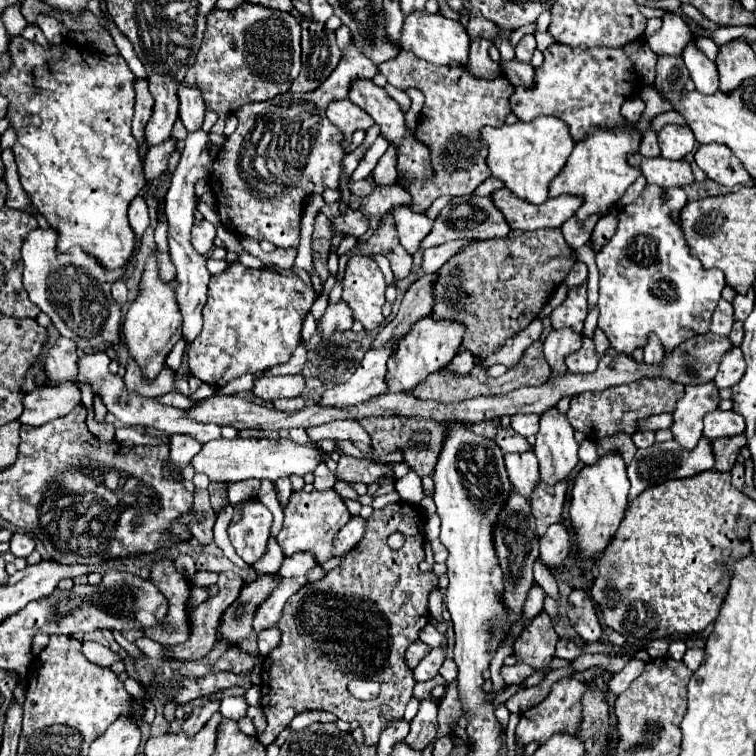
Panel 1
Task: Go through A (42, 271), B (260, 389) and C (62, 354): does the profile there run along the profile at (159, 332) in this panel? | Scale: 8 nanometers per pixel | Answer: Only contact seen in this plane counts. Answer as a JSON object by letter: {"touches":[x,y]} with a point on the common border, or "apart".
{"A":{"touches":[122,320]},"B":"apart","C":"apart"}

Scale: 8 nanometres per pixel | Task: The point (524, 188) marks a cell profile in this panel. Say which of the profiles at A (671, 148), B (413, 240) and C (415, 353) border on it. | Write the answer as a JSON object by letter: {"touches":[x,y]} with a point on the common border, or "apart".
{"A":"apart","B":"apart","C":"apart"}

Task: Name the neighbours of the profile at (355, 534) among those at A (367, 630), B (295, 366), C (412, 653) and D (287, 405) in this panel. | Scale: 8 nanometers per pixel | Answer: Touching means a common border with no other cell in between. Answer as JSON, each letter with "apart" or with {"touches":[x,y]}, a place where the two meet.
{"A":{"touches":[359,538]},"B":"apart","C":"apart","D":"apart"}

